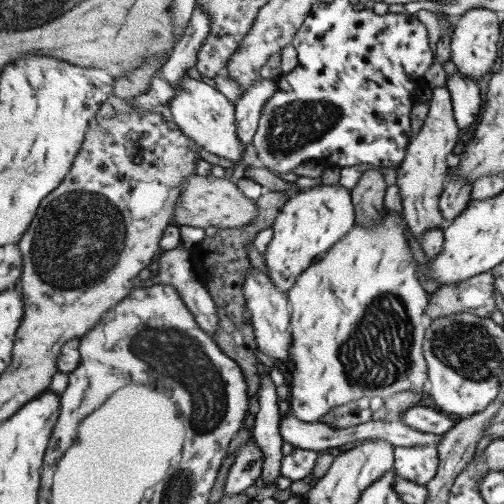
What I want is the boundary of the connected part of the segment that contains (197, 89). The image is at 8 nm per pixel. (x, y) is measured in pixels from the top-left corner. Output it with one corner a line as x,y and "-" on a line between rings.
187,76
179,79
177,83
177,93
168,102
171,121
173,121
179,130
188,136
197,147
209,152
215,156
229,160
232,163
238,163
244,151
241,141
237,138
234,125
234,105
216,89
201,80
192,80

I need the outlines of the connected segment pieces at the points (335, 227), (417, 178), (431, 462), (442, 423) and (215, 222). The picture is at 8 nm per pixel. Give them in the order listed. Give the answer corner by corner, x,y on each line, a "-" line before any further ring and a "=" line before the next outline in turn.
339,183
316,184
297,194
290,194
275,215
271,226
272,237
262,254
273,286
283,293
289,291
299,273
315,262
336,240
341,239
354,222
350,191
=
434,88
428,101
428,111
421,128
408,142
403,161
396,168
395,185
398,186
402,211
400,214
406,222
408,231
419,243
423,234
434,226
443,227
444,218
439,212
438,198
448,177
448,165
451,151
457,144
460,130
452,115
449,92
443,88
=
435,445
409,448
395,446
393,456
392,469
397,477
424,485
435,476
438,465
438,452
=
412,406
399,418
404,425
422,433
442,435
446,433
459,418
443,414
432,407
=
193,173
187,177
179,193
176,205
172,208
172,218
177,226
191,226
193,228
207,228
215,226
219,229
244,227
254,221
256,204
254,200
245,198
236,183
232,180
215,178
213,175
197,175

